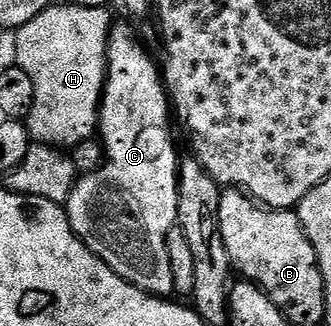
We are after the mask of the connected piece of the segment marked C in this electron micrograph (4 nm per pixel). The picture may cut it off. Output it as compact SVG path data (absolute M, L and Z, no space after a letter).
M113 22L112 30L108 33L108 74L104 80L104 94L100 97L100 118L98 120L98 135L104 144L105 161L97 171L91 171L88 175L80 175L76 181L76 188L67 201L66 210L68 220L72 226L72 232L84 242L84 244L100 258L107 267L118 277L122 277L130 285L142 289L151 295L168 297L176 290L174 285L174 269L170 269L170 249L168 248L168 235L178 223L178 197L180 196L180 165L181 156L176 156L176 143L172 140L172 123L174 115L170 110L170 100L164 86L164 76L161 68L148 56L146 48L140 44L136 31L128 23Z

